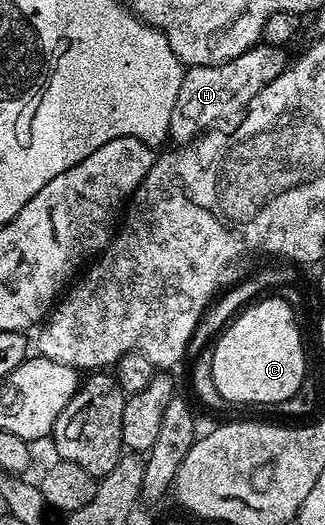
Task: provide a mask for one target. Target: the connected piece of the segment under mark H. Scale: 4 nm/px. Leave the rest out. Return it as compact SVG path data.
M258 45L239 53L231 61L219 65L199 65L188 68L182 74L179 97L175 97L175 109L169 122L169 139L177 145L193 142L210 129L221 125L224 119L240 116L249 103L287 66L285 47Z

